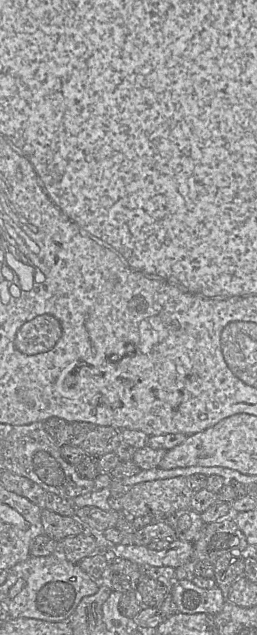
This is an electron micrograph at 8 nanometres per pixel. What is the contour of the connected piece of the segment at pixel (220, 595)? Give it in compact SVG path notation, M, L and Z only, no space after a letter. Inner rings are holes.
M184 578L172 583L170 594L177 610L184 614L206 613L217 615L226 602L226 591L219 586L203 589Z

